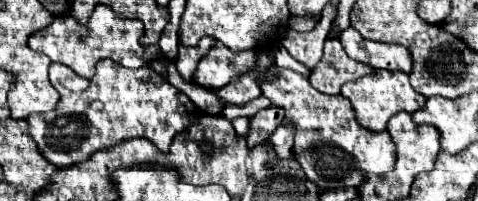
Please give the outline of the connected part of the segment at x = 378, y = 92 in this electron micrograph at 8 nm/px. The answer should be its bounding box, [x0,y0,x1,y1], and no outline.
[341,70,427,132]

